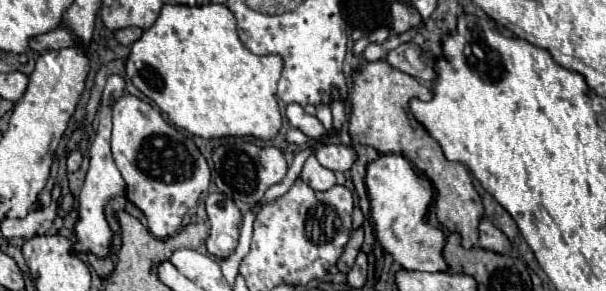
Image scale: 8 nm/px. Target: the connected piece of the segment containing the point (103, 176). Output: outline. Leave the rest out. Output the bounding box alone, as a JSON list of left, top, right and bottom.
[75,110,125,256]

